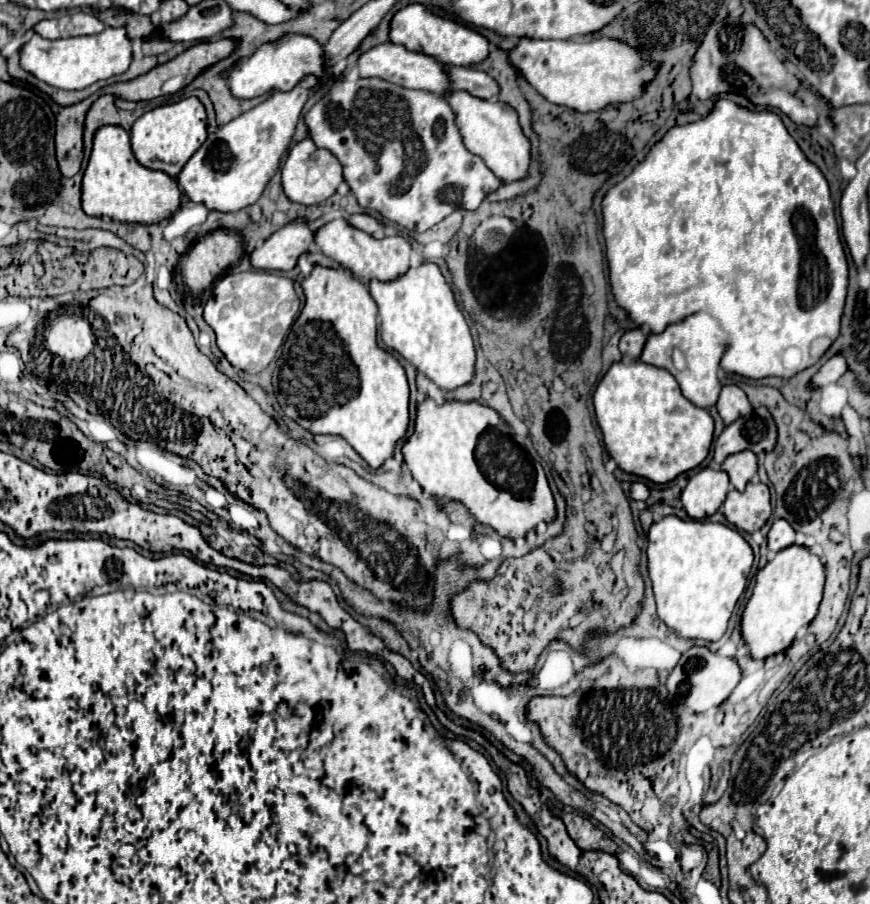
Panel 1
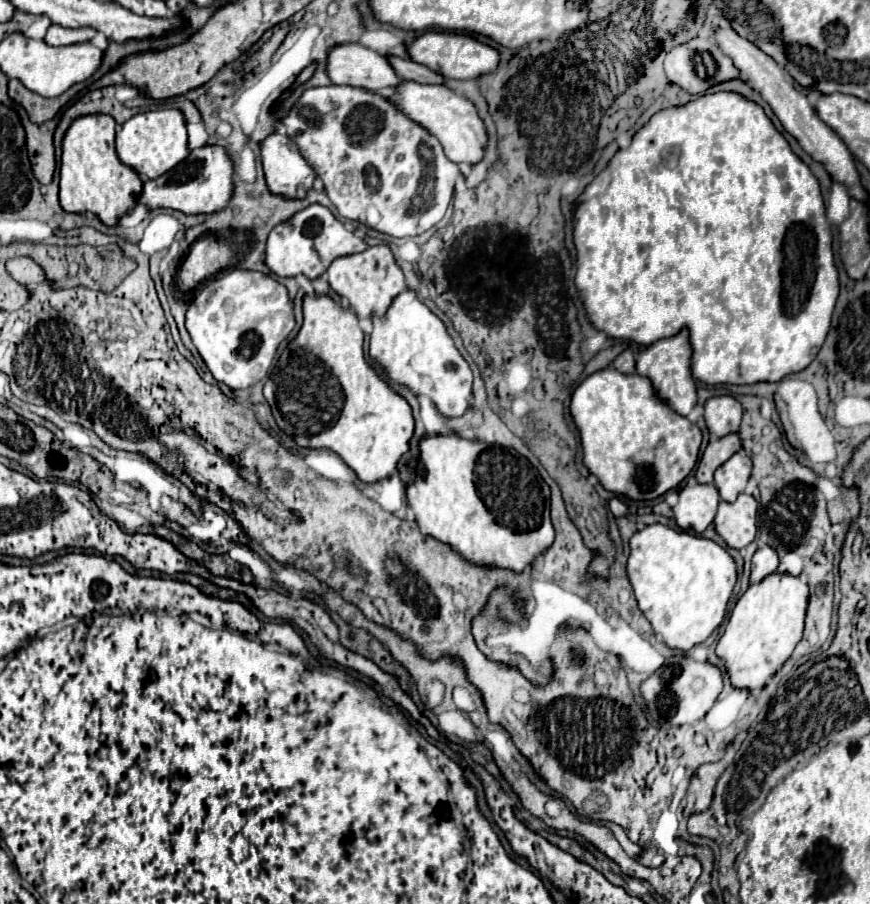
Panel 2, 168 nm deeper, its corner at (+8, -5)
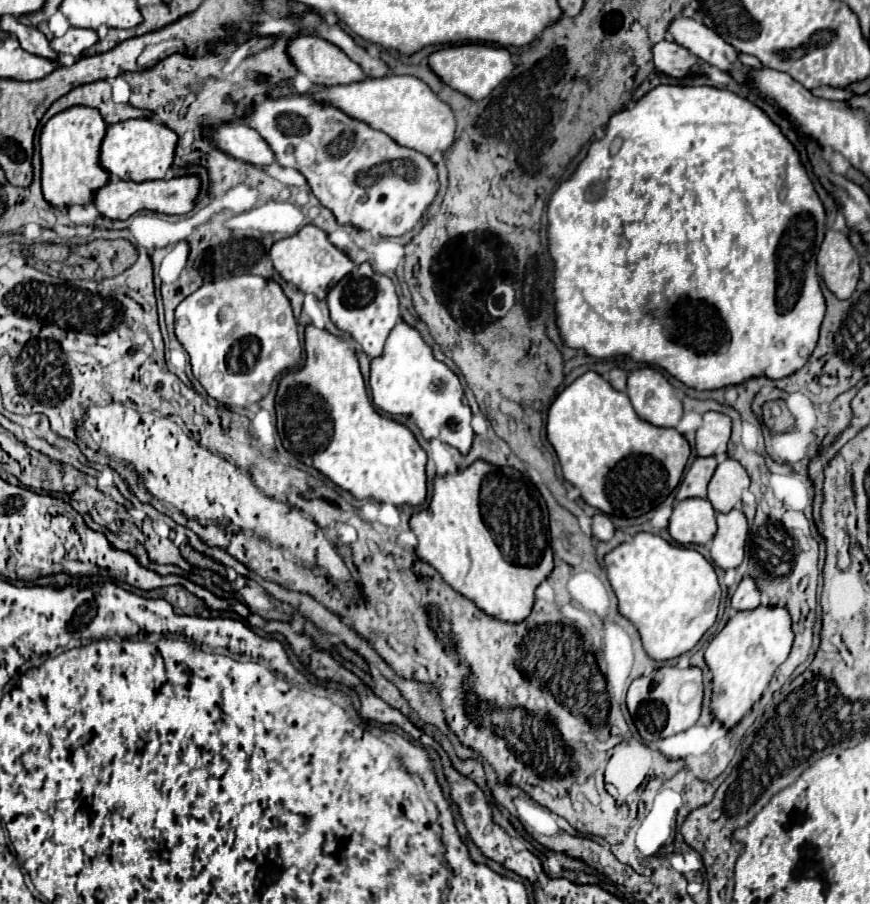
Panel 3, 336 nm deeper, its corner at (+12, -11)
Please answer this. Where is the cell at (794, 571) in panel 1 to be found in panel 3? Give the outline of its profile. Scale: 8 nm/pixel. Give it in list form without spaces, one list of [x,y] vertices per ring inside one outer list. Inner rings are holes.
[[[757,607],[753,611],[737,613],[705,651],[705,663],[713,675],[711,715],[723,727],[735,727],[743,715],[761,699],[775,669],[787,659],[793,645],[791,617],[787,609]]]

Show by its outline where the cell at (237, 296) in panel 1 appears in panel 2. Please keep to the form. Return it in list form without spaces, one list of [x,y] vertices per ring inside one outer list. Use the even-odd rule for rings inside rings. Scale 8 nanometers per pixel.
[[[229,271],[201,289],[187,309],[187,331],[213,377],[235,389],[251,387],[267,375],[277,347],[295,327],[287,289],[257,271]],[[251,351],[247,357],[245,353]]]

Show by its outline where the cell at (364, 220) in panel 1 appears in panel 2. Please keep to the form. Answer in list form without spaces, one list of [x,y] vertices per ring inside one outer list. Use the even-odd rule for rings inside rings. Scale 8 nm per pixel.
[[[309,205],[303,211],[295,213],[291,219],[273,227],[273,231],[269,233],[269,239],[267,239],[265,265],[277,277],[305,275],[309,279],[315,279],[329,267],[329,263],[335,257],[365,251],[367,247],[369,245],[361,237],[357,237],[351,229],[347,229],[327,207]]]

